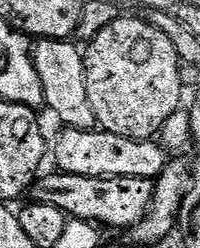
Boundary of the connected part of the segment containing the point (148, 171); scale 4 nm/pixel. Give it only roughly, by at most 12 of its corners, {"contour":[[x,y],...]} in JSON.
{"contour":[[61,130],[65,175],[155,181],[169,152],[152,139]]}

